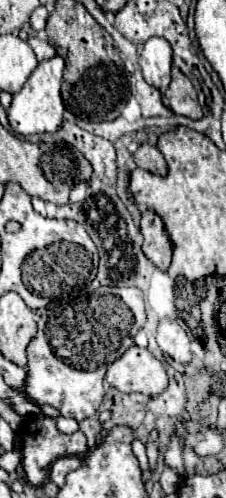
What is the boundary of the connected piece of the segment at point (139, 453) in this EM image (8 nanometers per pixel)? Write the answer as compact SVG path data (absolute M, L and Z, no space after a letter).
M134 438L132 442L132 450L136 455L140 468L145 471L149 469L148 457L146 454L146 447L145 445L139 441L137 438Z

